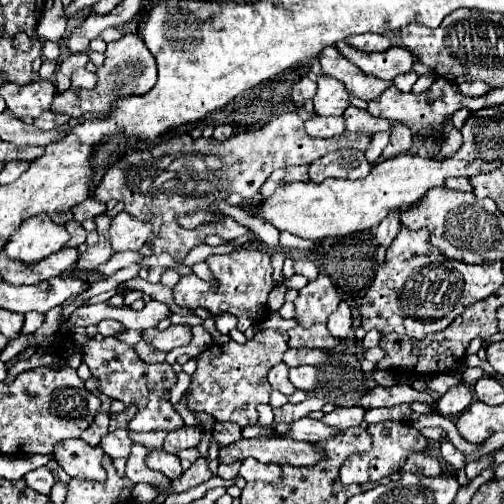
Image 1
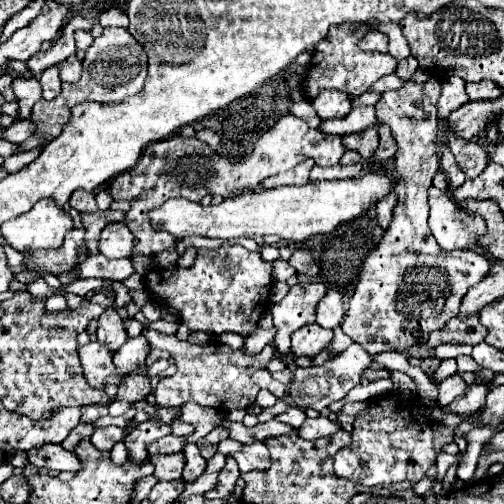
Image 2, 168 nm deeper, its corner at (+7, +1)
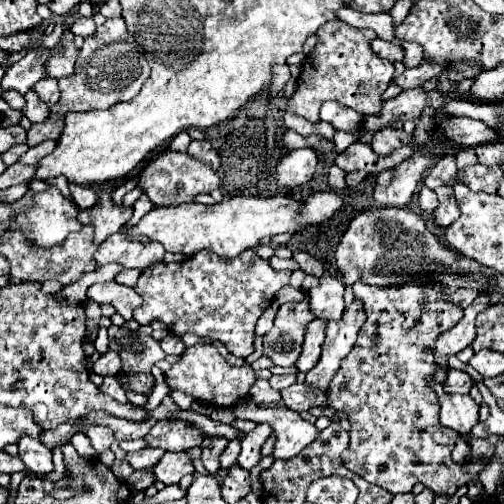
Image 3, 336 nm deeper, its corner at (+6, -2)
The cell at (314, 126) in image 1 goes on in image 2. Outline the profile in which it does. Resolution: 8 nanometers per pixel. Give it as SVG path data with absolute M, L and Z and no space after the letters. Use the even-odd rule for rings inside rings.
M362 106L362 108L352 108L350 114L340 120L322 120L320 132L344 136L350 132L362 132L374 124L378 124L374 106Z

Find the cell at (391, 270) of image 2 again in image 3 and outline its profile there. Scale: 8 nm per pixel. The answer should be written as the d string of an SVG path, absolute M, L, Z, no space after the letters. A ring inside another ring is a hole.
M361 281L353 285L353 293L363 301L367 321L359 329L359 337L351 353L341 361L335 377L329 383L329 407L343 411L351 421L349 447L341 453L345 467L365 481L387 489L389 493L409 493L415 483L423 483L435 495L453 495L459 487L479 481L479 473L485 465L481 463L455 463L451 459L453 445L457 441L457 431L441 427L437 415L437 395L429 387L435 375L435 341L437 337L451 329L461 317L463 309L459 305L443 301L443 285L403 285L403 287L371 287Z

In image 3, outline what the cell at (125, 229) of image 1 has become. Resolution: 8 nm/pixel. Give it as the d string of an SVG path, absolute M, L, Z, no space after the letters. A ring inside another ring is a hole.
M123 233L109 235L105 243L99 245L99 251L95 253L97 265L105 263L119 263L123 269L139 269L143 271L145 267L163 261L165 249L161 243L151 241L151 243L141 243L141 241L131 241Z

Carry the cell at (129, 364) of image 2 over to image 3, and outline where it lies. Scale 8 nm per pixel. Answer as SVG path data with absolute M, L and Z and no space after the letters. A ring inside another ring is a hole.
M115 375L115 377L103 377L103 385L99 387L99 391L105 393L105 395L111 395L111 397L113 397L115 401L119 401L119 403L125 403L125 401L127 401L125 391L121 389L117 375Z

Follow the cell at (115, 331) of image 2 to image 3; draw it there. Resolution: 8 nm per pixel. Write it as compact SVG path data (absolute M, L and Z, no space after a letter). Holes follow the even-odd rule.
M107 351L95 363L95 373L101 375L101 377L105 377L105 375L117 375L117 371L119 371L119 355L115 351Z

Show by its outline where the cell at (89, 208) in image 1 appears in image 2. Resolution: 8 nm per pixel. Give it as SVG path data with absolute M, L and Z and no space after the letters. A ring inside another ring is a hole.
M76 190L70 196L70 208L78 210L78 212L98 212L94 194L92 192L84 192L84 190Z

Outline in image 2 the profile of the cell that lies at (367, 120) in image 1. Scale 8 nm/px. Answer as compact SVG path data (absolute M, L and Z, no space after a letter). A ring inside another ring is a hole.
M370 128L368 132L354 132L348 136L342 136L344 146L358 150L362 154L362 158L370 160L374 156L374 150L378 148L378 132L376 128Z

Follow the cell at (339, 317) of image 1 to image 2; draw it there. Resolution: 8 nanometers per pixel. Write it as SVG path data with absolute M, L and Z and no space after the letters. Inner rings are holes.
M328 288L328 294L324 296L324 300L320 300L318 308L316 308L316 322L322 326L322 328L338 328L342 324L342 318L344 318L344 306L342 306L342 294Z

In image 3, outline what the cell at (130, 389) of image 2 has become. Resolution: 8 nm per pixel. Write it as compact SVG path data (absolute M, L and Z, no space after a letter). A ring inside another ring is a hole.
M111 325L107 333L109 333L109 349L119 353L123 371L129 377L129 387L135 393L149 395L153 389L151 367L157 361L165 359L159 341L155 341L151 335L129 331L127 327L117 325Z

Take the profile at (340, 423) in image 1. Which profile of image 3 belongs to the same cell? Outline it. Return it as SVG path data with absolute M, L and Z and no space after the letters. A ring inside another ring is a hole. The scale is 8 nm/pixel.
M241 403L241 407L233 409L237 419L249 419L257 423L269 423L275 431L275 459L291 459L301 453L311 441L317 439L319 431L315 425L301 419L299 413L289 411L287 407L259 407L255 403Z

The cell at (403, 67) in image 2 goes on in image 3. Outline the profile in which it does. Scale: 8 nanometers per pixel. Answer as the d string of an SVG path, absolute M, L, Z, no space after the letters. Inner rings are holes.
M403 43L405 49L405 67L417 67L423 59L423 47L417 43Z

